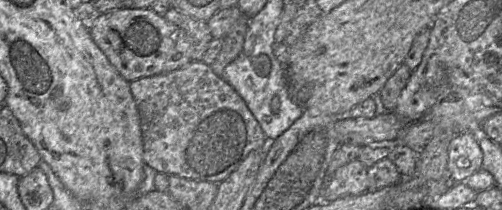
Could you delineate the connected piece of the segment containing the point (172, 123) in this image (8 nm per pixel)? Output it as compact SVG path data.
M203 61L130 82L141 121L143 159L157 172L221 183L251 151L268 144L261 125L236 90Z

